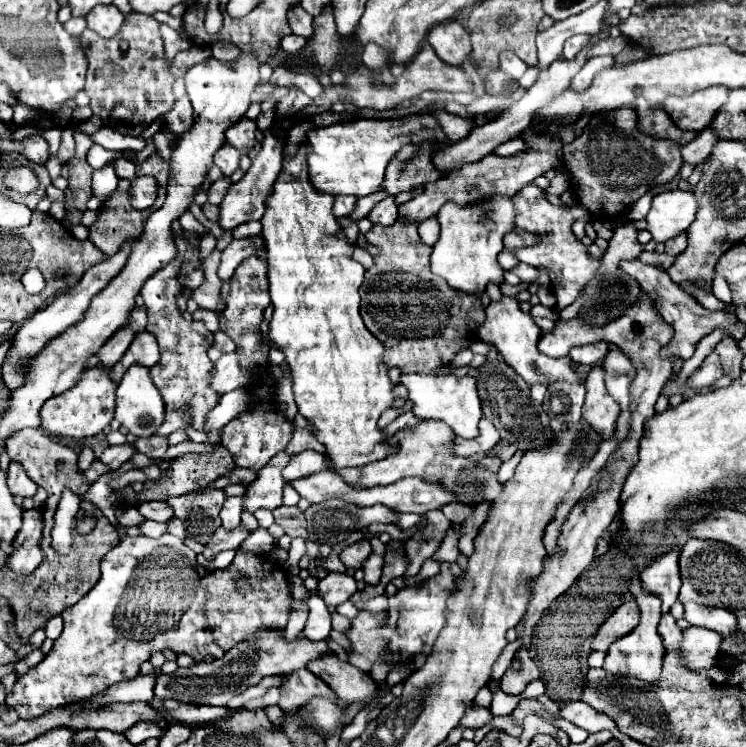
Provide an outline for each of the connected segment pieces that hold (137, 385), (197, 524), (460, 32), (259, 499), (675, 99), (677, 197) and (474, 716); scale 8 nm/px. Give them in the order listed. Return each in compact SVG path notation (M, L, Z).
M134 364L126 370L124 378L120 380L116 388L116 420L122 424L122 428L132 436L152 436L160 424L164 422L164 402L160 398L160 392L156 390L150 368Z
M210 490L210 492L192 492L186 496L170 496L166 498L166 504L174 510L174 516L178 516L184 522L186 536L208 544L214 536L214 532L222 526L220 524L220 510L226 496L222 490Z
M442 22L428 32L428 42L436 50L438 58L448 64L460 66L470 54L470 34L458 22Z
M280 452L276 454L276 458L272 458L272 462L268 462L268 466L264 466L264 470L258 472L258 478L252 482L252 490L248 490L248 494L244 496L244 510L274 510L282 504L282 488L286 484L282 478L282 470L290 462L290 458L292 456L288 452Z
M710 86L690 96L668 96L664 110L680 130L700 132L710 126L724 100L728 100L728 94L730 90L724 86Z
M672 190L654 196L652 208L646 216L646 230L652 234L654 240L666 242L668 238L674 238L674 234L680 234L688 230L698 210L698 202L692 192L684 190Z
M470 704L468 706L468 714L464 714L464 718L462 718L460 724L464 728L480 728L486 722L490 722L490 718L492 718L492 714L488 712L488 708L476 708L474 704Z

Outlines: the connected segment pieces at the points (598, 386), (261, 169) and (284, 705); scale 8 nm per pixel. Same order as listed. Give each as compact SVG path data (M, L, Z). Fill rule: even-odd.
M594 366L588 372L588 378L584 382L586 386L586 400L582 406L582 418L594 428L600 430L600 434L604 434L604 438L612 436L616 418L618 418L618 402L606 392L606 384L604 384L604 368L602 366Z
M270 130L264 136L262 148L258 152L258 156L252 160L250 170L244 174L244 178L236 184L230 186L230 190L226 192L222 204L220 204L220 214L218 214L218 224L222 230L234 230L236 226L250 222L250 220L260 220L264 214L264 194L268 194L268 190L272 190L272 182L276 180L276 174L280 172L282 166L282 146L280 146L280 138L276 138L274 134L270 134Z
M306 668L282 676L278 706L284 714L296 714L298 706L304 706L314 696L328 696L336 700L336 694L332 694L332 690Z

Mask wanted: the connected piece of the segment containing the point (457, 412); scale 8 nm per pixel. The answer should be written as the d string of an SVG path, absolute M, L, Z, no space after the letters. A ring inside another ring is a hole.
M402 374L400 382L408 388L410 400L414 404L412 412L418 418L436 418L446 422L456 436L460 438L476 438L478 436L478 420L482 418L482 408L476 392L476 378L472 376L430 376L430 374Z

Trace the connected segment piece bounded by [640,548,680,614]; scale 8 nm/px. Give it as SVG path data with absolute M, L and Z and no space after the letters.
M674 548L672 552L664 554L652 566L640 572L642 588L662 600L662 614L668 614L670 606L678 600L678 590L680 590L680 574L676 562L678 554L680 548Z

